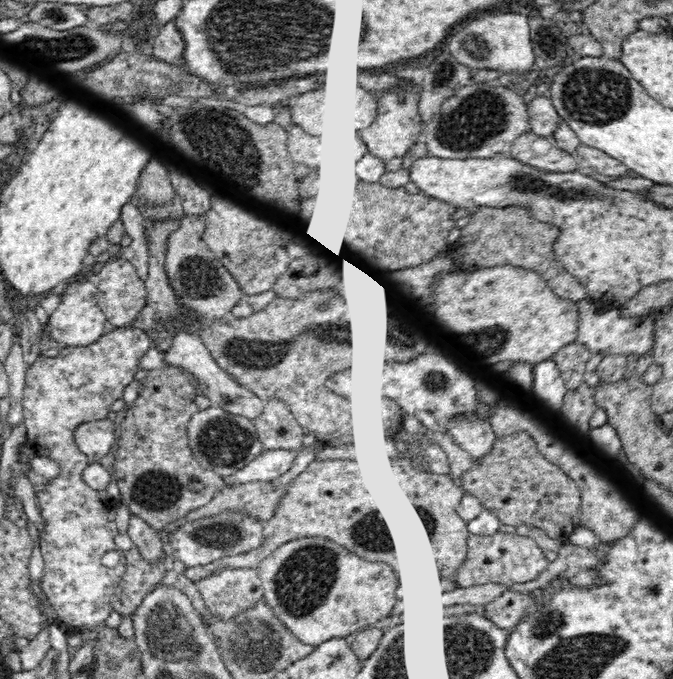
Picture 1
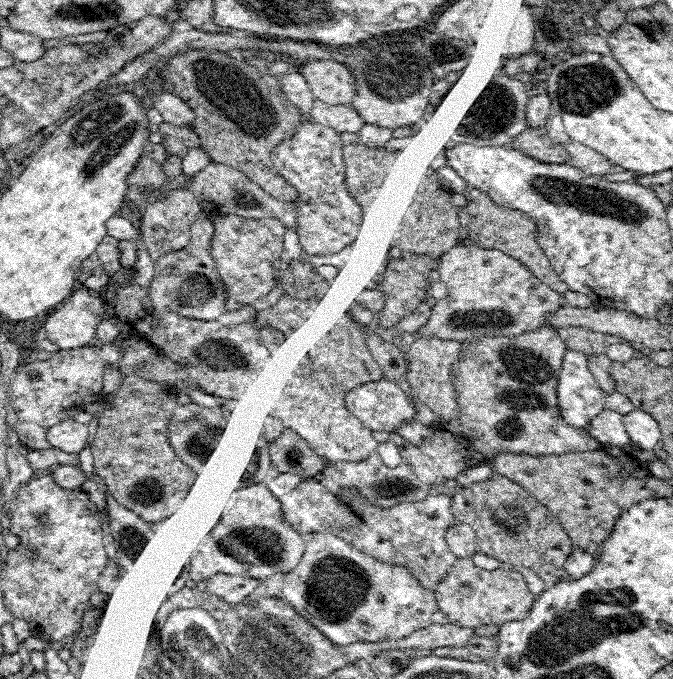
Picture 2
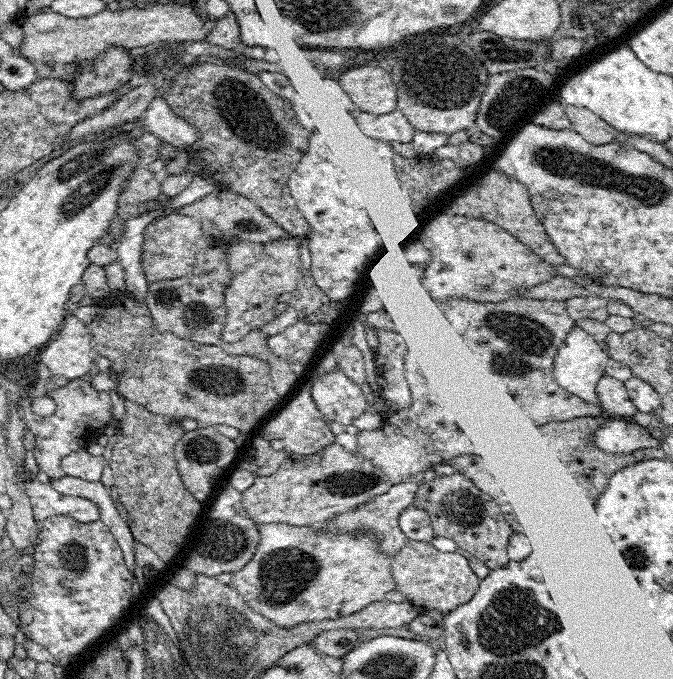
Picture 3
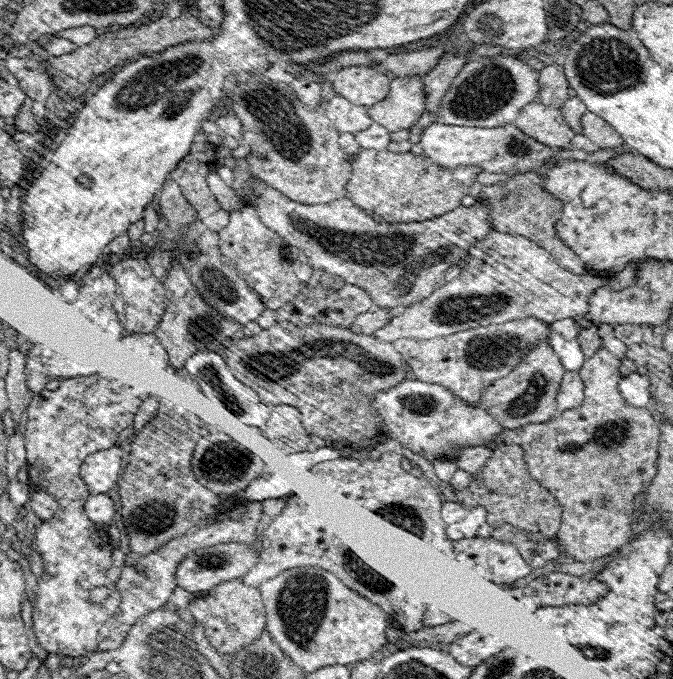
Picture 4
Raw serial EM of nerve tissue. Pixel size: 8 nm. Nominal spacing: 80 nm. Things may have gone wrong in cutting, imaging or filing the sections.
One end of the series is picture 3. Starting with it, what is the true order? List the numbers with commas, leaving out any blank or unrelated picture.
3, 2, 1, 4

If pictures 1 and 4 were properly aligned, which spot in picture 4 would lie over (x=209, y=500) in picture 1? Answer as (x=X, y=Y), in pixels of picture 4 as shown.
(x=209, y=522)

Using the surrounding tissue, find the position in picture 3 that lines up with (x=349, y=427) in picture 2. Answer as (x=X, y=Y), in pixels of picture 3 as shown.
(x=312, y=423)

